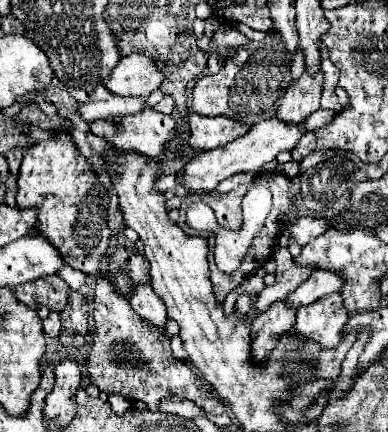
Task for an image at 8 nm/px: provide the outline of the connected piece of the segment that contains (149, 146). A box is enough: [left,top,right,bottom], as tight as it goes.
[90,110,176,156]

